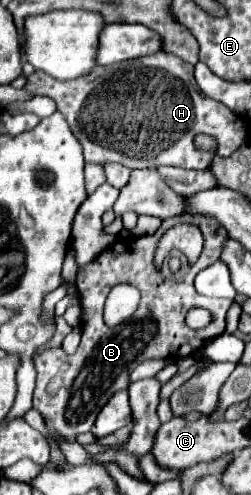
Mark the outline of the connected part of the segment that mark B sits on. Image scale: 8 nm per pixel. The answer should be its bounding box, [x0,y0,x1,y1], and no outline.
[33,214,231,440]

